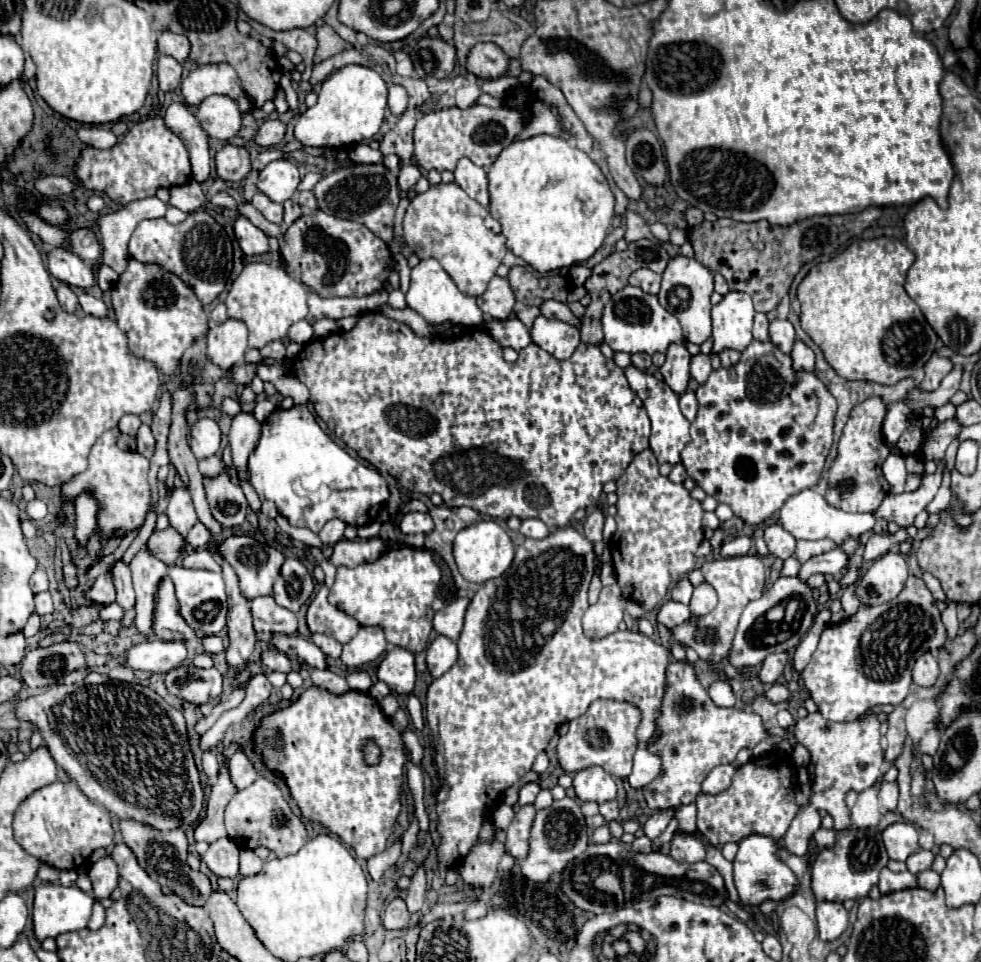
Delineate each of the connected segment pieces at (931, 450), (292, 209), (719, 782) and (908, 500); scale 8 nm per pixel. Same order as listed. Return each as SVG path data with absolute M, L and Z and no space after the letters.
M957 420L941 422L941 424L923 440L917 456L939 462L939 460L945 456L947 446L953 442L953 438L959 436L961 430L963 430L963 426L961 426Z
M287 200L283 206L285 206L285 224L287 224L287 226L293 224L293 222L303 214L301 206L299 206L297 202L293 202L293 200Z
M729 764L729 766L719 766L715 768L703 782L703 792L705 794L715 794L715 792L723 792L731 786L731 780L733 780L733 774L735 774L735 768Z
M945 460L937 464L935 474L923 476L919 490L915 492L903 492L903 494L887 494L881 506L873 512L877 520L885 522L897 522L901 528L907 528L914 523L915 516L935 498L941 480L943 480L943 470L945 470Z

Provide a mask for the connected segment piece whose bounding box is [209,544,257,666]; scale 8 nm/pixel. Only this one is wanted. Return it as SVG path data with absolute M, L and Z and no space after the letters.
M211 544L211 554L221 566L223 580L227 584L227 596L229 596L229 616L227 616L227 634L229 634L229 646L227 646L227 664L231 666L243 666L247 664L247 658L251 656L257 636L251 624L251 606L249 600L239 590L239 578L231 564L221 556L217 544Z

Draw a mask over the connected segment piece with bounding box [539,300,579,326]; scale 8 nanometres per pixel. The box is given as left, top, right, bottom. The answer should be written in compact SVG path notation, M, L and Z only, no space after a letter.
M545 300L541 306L539 306L541 314L545 318L553 318L553 320L563 320L563 322L571 322L575 326L579 326L579 318L575 318L569 310L567 304L563 302L557 302L557 300Z

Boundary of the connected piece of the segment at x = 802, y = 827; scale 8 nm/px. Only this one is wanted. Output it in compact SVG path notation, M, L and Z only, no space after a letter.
M819 712L807 714L805 718L799 718L793 726L793 736L799 744L803 744L809 754L811 762L815 764L815 784L811 788L811 798L807 806L801 806L783 836L783 844L791 854L803 856L807 852L807 840L813 832L817 832L821 824L819 810L827 810L829 816L839 826L839 832L847 830L851 824L851 810L847 808L847 794L851 790L863 792L875 784L875 780L881 776L883 768L883 748L881 748L881 724L875 712L857 718L853 722L823 722L823 716Z

